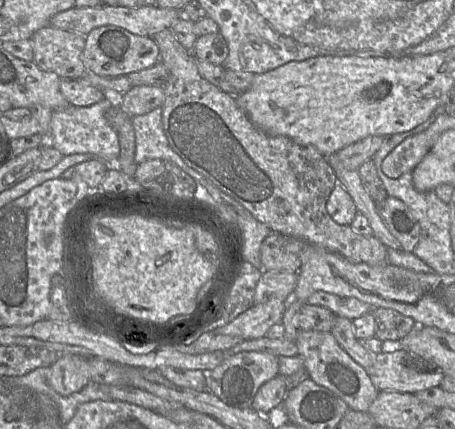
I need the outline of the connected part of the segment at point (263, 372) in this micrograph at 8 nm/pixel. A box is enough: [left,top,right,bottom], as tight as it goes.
[207,351,279,408]

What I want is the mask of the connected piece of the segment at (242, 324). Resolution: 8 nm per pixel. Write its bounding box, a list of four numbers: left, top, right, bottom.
[212,299,287,341]

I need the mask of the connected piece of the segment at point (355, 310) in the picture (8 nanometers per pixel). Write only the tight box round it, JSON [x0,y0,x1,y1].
[307,291,374,320]

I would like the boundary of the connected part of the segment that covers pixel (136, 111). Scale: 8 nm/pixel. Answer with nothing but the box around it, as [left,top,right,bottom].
[122,85,164,116]

